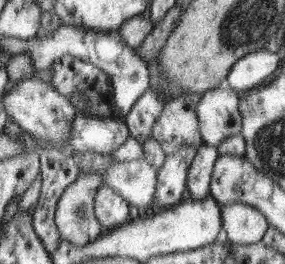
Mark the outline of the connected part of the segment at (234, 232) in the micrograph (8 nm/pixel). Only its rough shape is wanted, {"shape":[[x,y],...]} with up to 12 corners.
{"shape":[[244,203],[221,205],[223,239],[263,240],[268,221]]}

